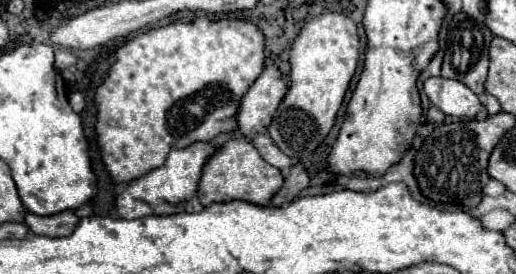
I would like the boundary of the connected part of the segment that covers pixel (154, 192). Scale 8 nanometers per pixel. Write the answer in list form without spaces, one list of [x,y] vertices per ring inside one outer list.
[[[197,142],[197,144],[189,144],[189,148],[173,148],[163,166],[129,182],[125,192],[117,198],[119,216],[131,220],[137,216],[183,212],[187,200],[197,192],[197,184],[199,184],[205,162],[215,152],[217,152],[217,146],[213,142]]]

